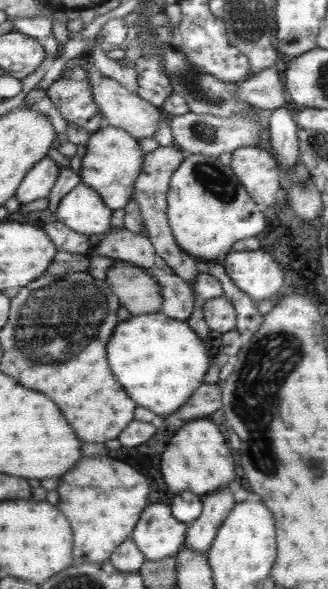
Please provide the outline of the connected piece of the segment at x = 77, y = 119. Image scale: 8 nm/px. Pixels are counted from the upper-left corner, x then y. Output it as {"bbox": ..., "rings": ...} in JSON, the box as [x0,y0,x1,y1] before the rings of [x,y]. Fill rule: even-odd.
{"bbox":[46,64,105,134],"rings":[[[80,64],[61,74],[46,95],[66,122],[94,134],[105,125],[104,115],[94,102],[88,72]]]}

